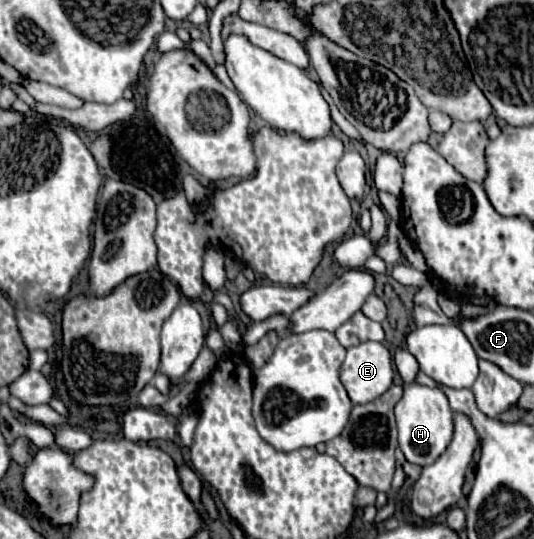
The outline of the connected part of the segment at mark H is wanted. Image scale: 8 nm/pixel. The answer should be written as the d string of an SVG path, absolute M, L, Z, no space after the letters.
M421 384L405 386L403 398L395 406L399 448L411 464L427 466L433 464L447 448L453 436L453 412L449 408L447 396L439 388L427 388Z

